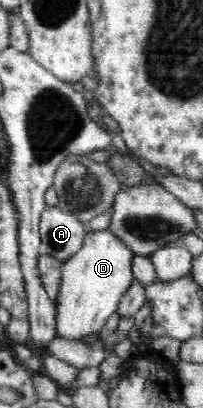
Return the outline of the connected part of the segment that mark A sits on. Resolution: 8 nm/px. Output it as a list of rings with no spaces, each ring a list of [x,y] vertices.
[[[52,207],[41,216],[39,254],[51,255],[63,263],[82,248],[87,233],[87,226],[74,215]]]

